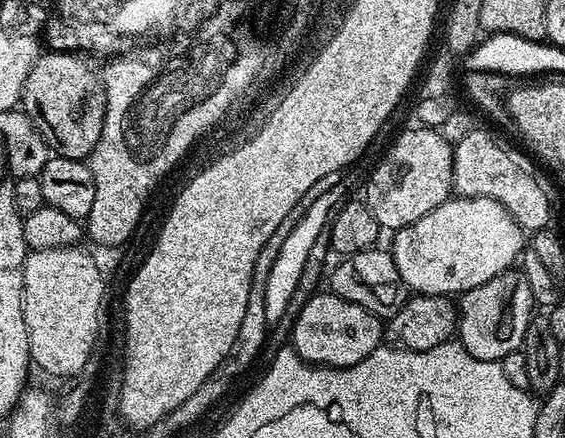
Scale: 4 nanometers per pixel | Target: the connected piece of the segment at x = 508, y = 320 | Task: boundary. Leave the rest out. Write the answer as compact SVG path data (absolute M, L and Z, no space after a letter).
M510 269L460 296L456 338L471 357L495 363L524 344L527 325L534 314L535 304L527 277L520 270Z

